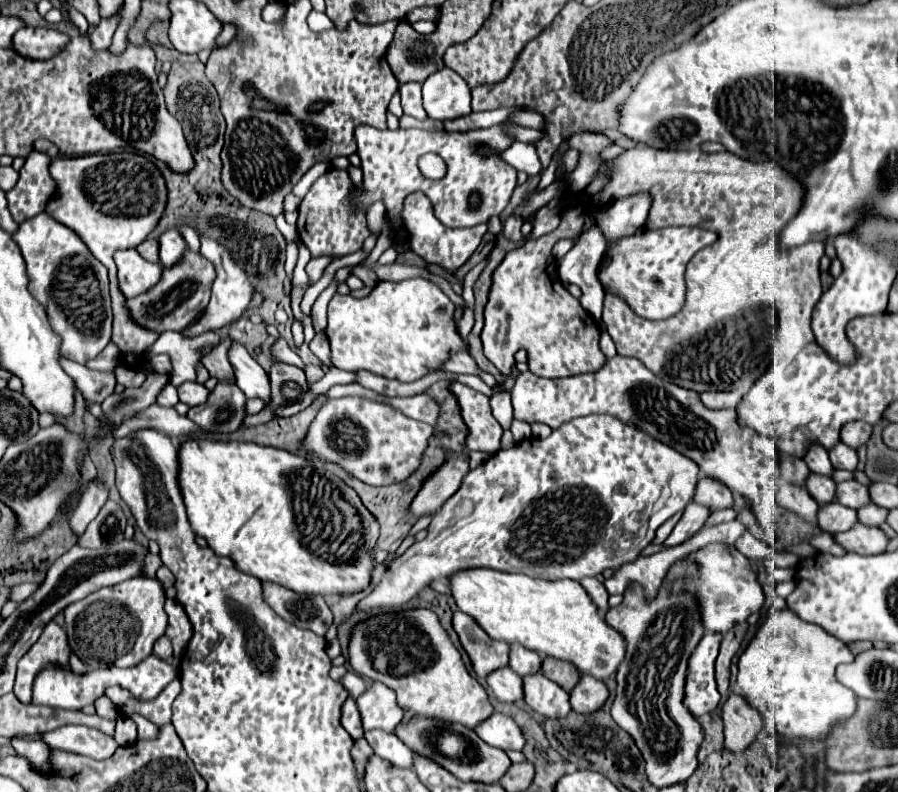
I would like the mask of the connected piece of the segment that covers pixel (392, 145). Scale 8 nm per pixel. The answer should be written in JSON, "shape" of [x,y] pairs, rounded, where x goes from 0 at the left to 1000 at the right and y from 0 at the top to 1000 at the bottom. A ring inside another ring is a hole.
{"shape":[[[565,152],[549,162],[540,164],[520,164],[520,167],[498,167],[498,164],[420,164],[415,159],[398,159],[395,164],[395,179],[398,179],[398,194],[402,199],[402,215],[404,215],[404,235],[393,235],[391,240],[391,255],[406,268],[422,253],[429,258],[431,278],[438,290],[438,303],[442,308],[451,308],[455,301],[455,293],[451,288],[451,280],[447,275],[449,255],[455,245],[469,240],[484,260],[484,273],[502,288],[513,285],[531,285],[542,280],[547,273],[556,273],[562,260],[567,258],[571,240],[576,235],[576,215],[560,205],[558,199],[531,199],[524,192],[524,182],[542,182],[551,189],[562,189],[571,182],[571,174],[567,174],[565,162],[576,159],[573,154]],[[484,192],[498,205],[498,220],[493,227],[476,227],[467,212],[464,202],[467,197]],[[524,242],[536,245],[536,260],[533,265],[522,263],[522,245]]]}

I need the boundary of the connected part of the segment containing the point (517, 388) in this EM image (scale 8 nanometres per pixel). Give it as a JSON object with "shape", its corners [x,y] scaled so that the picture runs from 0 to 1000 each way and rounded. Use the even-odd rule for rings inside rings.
{"shape":[[[683,449],[665,470],[643,472],[634,477],[602,477],[594,470],[582,470],[569,492],[573,528],[587,535],[602,533],[614,540],[625,540],[629,533],[654,525],[654,523],[678,523],[692,533],[716,543],[729,556],[752,566],[761,576],[778,586],[781,598],[796,604],[823,621],[836,634],[839,649],[847,667],[863,677],[863,694],[874,694],[879,687],[890,687],[892,679],[914,672],[890,657],[890,652],[874,646],[865,639],[865,602],[869,600],[867,573],[861,553],[850,553],[839,543],[825,540],[818,533],[818,520],[810,518],[787,518],[778,497],[752,487],[716,462],[709,452]]]}

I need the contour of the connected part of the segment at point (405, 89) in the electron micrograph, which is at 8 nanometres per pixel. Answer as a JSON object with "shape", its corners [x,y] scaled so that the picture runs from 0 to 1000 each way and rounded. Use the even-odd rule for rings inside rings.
{"shape":[[[460,104],[460,106],[447,106],[444,116],[447,116],[449,141],[455,144],[455,146],[460,146],[460,149],[473,152],[476,144],[473,144],[471,131],[469,131],[469,106],[464,106],[464,104]]]}

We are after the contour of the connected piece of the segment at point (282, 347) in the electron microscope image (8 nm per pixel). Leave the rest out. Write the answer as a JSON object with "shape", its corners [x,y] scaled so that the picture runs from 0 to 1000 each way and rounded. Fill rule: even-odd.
{"shape":[[[311,424],[308,429],[306,429],[306,434],[302,437],[302,449],[304,449],[304,455],[306,457],[317,457],[317,460],[335,460],[335,465],[337,465],[337,457],[335,457],[335,452],[322,439],[322,434],[320,434],[320,429],[315,427],[315,424]]]}

